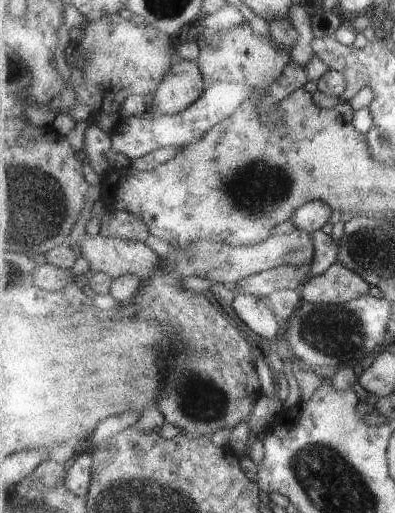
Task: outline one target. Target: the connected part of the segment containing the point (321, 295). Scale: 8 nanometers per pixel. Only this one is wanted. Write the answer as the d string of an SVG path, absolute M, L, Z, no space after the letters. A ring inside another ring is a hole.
M338 260L324 272L309 278L301 297L306 303L321 305L341 304L368 294L370 283Z

